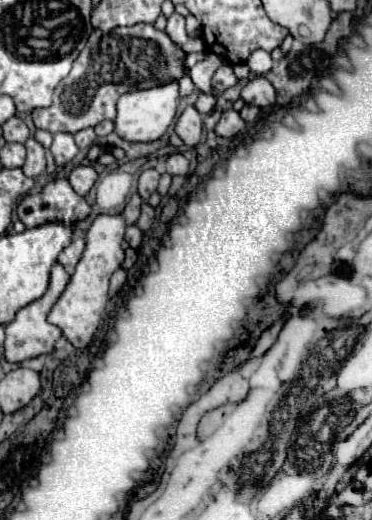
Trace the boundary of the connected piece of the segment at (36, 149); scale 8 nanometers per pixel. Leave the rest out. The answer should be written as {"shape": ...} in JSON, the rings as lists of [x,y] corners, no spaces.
{"shape":[[[30,137],[30,139],[26,141],[26,151],[28,151],[28,155],[26,155],[26,163],[24,163],[22,171],[24,171],[26,177],[36,179],[38,175],[42,175],[42,173],[46,171],[44,149],[42,149],[42,145],[40,145],[38,141],[34,141],[34,139]]]}

